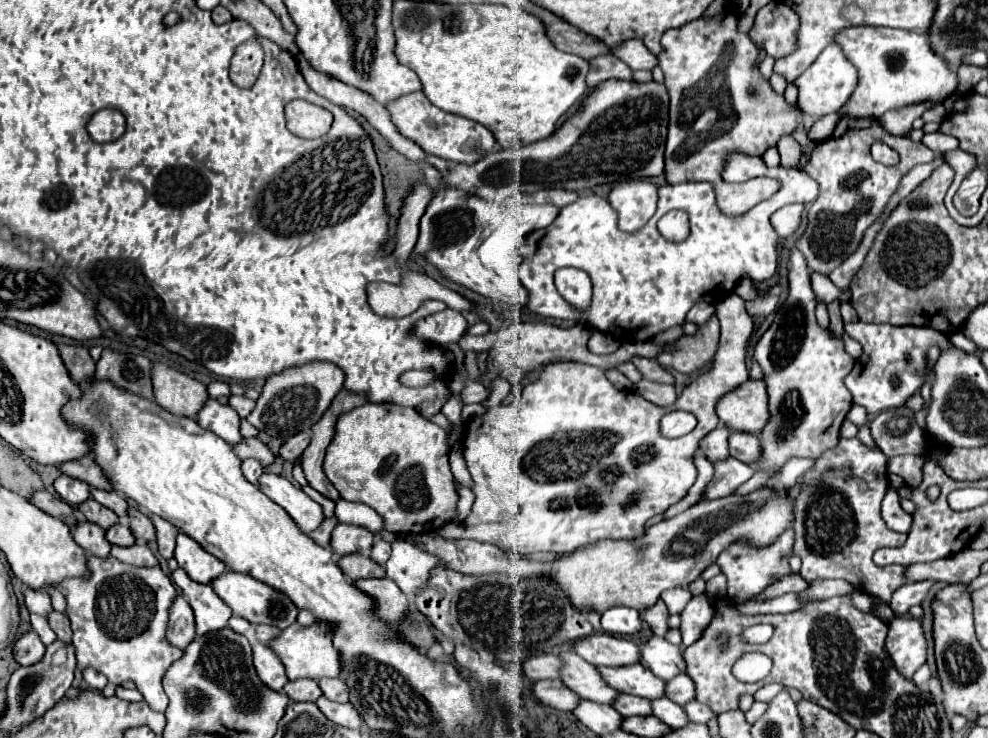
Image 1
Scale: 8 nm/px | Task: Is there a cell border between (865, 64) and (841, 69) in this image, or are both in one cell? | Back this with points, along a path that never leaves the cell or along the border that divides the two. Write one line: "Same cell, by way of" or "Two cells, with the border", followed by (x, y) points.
Two cells, with the border (834, 42), (843, 50), (844, 56), (857, 70), (856, 89), (852, 92), (851, 97), (848, 98), (847, 103), (838, 110), (838, 113)

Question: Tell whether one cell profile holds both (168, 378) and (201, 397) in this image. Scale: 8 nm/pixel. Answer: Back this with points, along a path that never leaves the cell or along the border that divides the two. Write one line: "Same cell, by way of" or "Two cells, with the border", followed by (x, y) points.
Same cell, by way of (198, 389)

